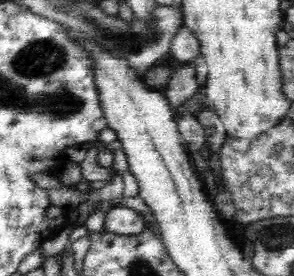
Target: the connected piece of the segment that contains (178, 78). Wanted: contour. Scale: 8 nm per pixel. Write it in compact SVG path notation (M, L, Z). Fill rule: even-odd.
M192 62L184 64L180 69L172 72L170 81L163 92L168 100L168 105L175 109L184 104L196 92L199 92L201 88L197 80L196 69L194 69Z

